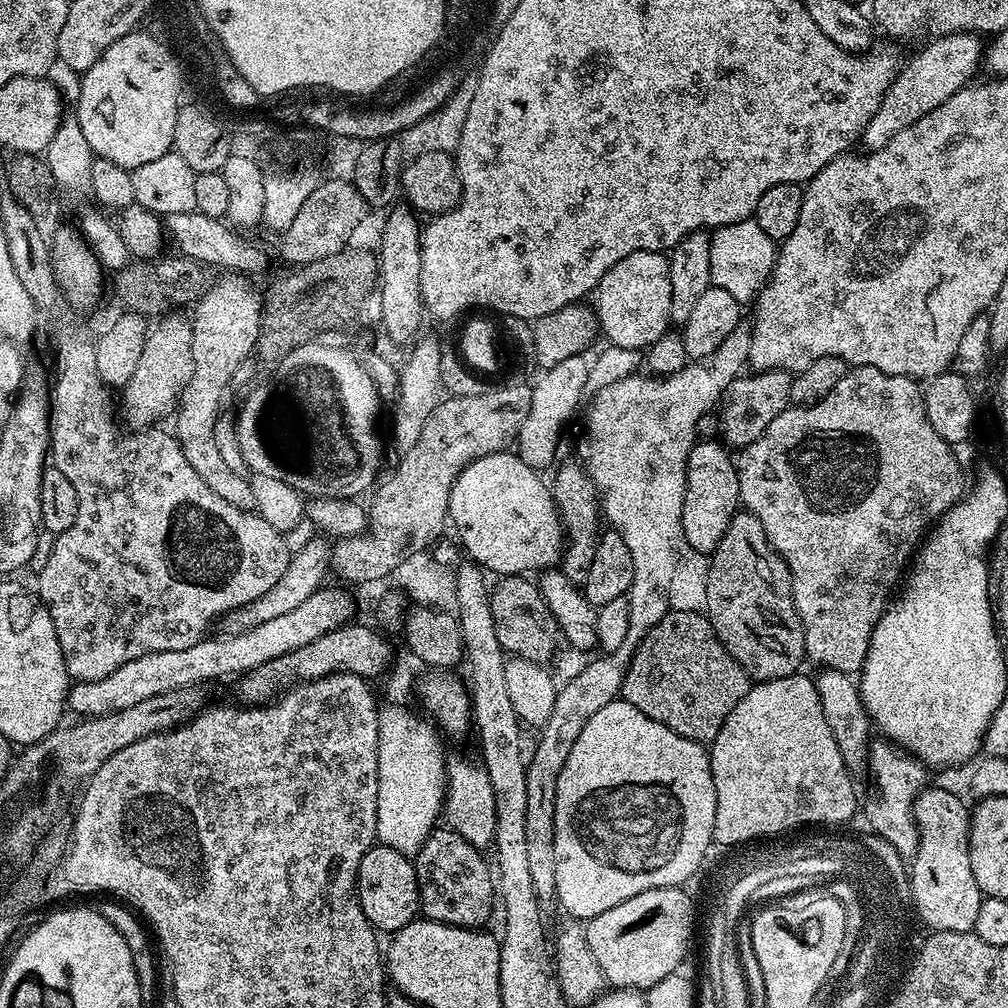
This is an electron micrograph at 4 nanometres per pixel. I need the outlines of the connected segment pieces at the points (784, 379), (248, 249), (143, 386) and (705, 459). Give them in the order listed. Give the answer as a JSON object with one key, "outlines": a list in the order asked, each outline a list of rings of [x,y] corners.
{"outlines":[[[[781,370],[778,372],[753,371],[752,376],[741,374],[736,381],[724,391],[722,403],[718,408],[722,440],[729,449],[739,450],[754,442],[782,414],[790,404],[790,386],[792,376]]],[[[194,211],[186,214],[170,214],[163,217],[162,223],[171,247],[173,244],[177,248],[175,251],[181,257],[188,257],[201,265],[217,264],[218,267],[224,268],[220,270],[227,270],[232,274],[253,274],[252,272],[262,271],[268,264],[263,250],[258,245],[243,240],[240,237],[243,235],[229,227],[223,219],[215,220],[206,214]]],[[[172,310],[161,315],[149,327],[146,346],[142,346],[134,378],[130,378],[130,382],[122,390],[124,401],[121,404],[119,401],[118,408],[122,413],[123,423],[129,429],[147,430],[159,425],[159,420],[164,420],[167,416],[169,419],[175,413],[180,395],[194,374],[192,322],[187,315],[179,316],[176,312],[179,311]]],[[[700,440],[688,451],[688,473],[686,474],[686,498],[682,506],[682,540],[696,552],[711,554],[726,526],[736,517],[740,503],[740,487],[733,453],[716,440]]]]}

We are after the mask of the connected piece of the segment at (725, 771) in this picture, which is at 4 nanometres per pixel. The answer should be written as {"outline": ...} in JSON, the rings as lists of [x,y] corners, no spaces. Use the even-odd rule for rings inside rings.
{"outline":[[[804,675],[753,683],[738,706],[730,710],[726,722],[722,722],[722,730],[710,741],[716,795],[712,835],[716,844],[721,840],[744,840],[744,836],[756,836],[760,832],[776,832],[776,828],[788,828],[796,824],[796,820],[820,820],[824,826],[831,826],[855,814],[853,777],[842,762],[838,742],[834,742],[834,734],[830,734],[830,725],[826,723],[826,714],[822,714],[816,681],[811,675]]]}

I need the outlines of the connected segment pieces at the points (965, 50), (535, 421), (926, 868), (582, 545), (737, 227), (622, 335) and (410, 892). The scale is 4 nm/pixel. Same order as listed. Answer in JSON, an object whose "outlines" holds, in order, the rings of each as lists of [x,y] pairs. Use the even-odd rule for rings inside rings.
{"outlines":[[[[951,32],[929,39],[921,52],[914,53],[909,60],[907,57],[896,74],[896,81],[888,87],[878,110],[864,128],[862,144],[865,144],[865,149],[875,150],[886,146],[886,142],[890,142],[898,130],[906,130],[906,126],[918,122],[918,118],[930,114],[930,110],[942,106],[946,98],[965,87],[975,77],[972,75],[982,68],[986,44],[980,40],[983,39],[975,32]]],[[[599,343],[592,344],[585,352],[574,354],[574,358],[566,358],[558,362],[558,366],[543,369],[539,373],[541,376],[537,378],[536,384],[531,385],[530,410],[514,441],[516,455],[522,458],[522,462],[526,462],[528,468],[544,470],[544,467],[555,458],[556,447],[560,444],[560,435],[563,434],[568,419],[575,412],[580,399],[585,399],[584,387],[587,375],[590,374],[601,349]]],[[[941,786],[925,787],[923,792],[919,792],[916,795],[916,800],[912,804],[912,817],[916,823],[916,829],[918,830],[918,846],[916,847],[915,856],[910,860],[910,879],[912,887],[912,905],[915,908],[915,913],[919,917],[919,923],[926,926],[929,924],[929,929],[937,932],[955,932],[955,933],[971,933],[974,926],[975,919],[978,918],[978,906],[982,899],[982,893],[978,882],[974,882],[974,870],[970,870],[970,850],[968,849],[968,821],[970,819],[969,805],[963,804],[964,800],[959,796],[955,796],[951,792],[945,790]]],[[[576,462],[562,465],[557,470],[556,477],[550,480],[550,487],[552,489],[552,500],[556,503],[556,509],[560,515],[560,524],[564,527],[564,539],[566,541],[563,553],[558,561],[558,567],[569,585],[576,584],[576,586],[580,586],[583,585],[586,574],[590,570],[590,562],[594,562],[596,542],[602,532],[602,527],[600,528],[600,524],[602,525],[600,498],[587,472]]],[[[754,218],[717,228],[711,233],[710,237],[711,287],[728,291],[741,306],[747,305],[747,300],[748,303],[755,301],[765,284],[768,283],[768,279],[772,277],[772,268],[776,264],[776,254],[778,251],[777,241],[772,240],[770,234],[765,234],[762,231],[762,226],[758,226],[758,222]]],[[[635,252],[615,264],[596,287],[594,311],[599,331],[614,347],[647,350],[669,331],[671,321],[669,257],[662,252]]],[[[374,846],[370,850],[366,850],[356,875],[356,896],[360,900],[362,914],[366,914],[366,918],[371,922],[373,928],[381,933],[385,932],[385,934],[402,930],[402,926],[406,926],[411,920],[417,919],[420,912],[420,887],[416,881],[415,863],[393,848]]]]}

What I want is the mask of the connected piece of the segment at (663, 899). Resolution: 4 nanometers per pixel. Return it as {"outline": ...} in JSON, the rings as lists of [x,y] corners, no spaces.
{"outline":[[[683,887],[675,888],[655,888],[654,890],[646,890],[642,894],[634,894],[634,898],[626,898],[626,902],[618,902],[618,906],[610,906],[610,910],[602,910],[602,914],[595,916],[593,920],[587,921],[586,931],[588,941],[590,942],[590,950],[596,959],[596,966],[600,969],[600,975],[605,981],[609,980],[612,988],[634,988],[637,990],[646,990],[650,986],[654,986],[654,982],[662,982],[660,976],[664,976],[667,970],[672,968],[676,961],[680,959],[680,952],[684,949],[684,943],[693,939],[692,933],[692,900],[684,893]]]}

